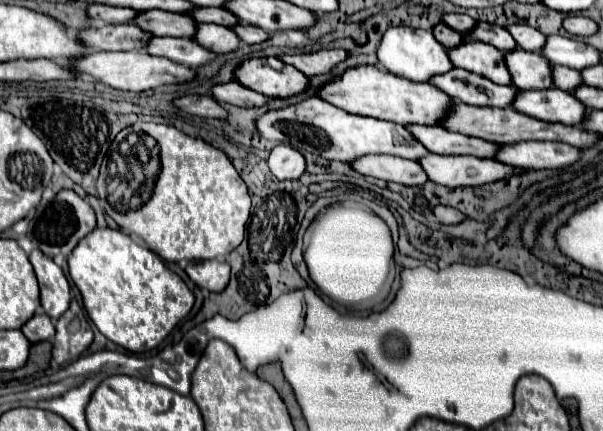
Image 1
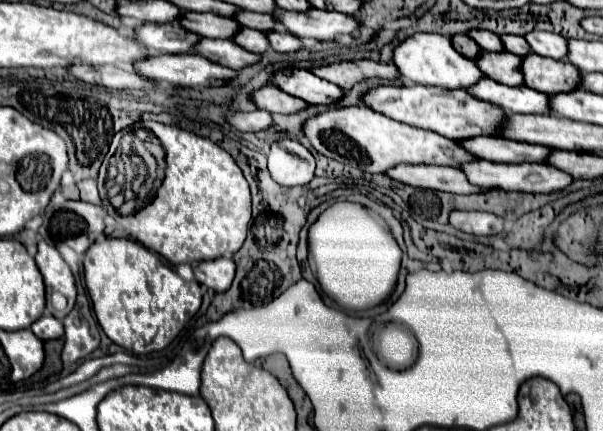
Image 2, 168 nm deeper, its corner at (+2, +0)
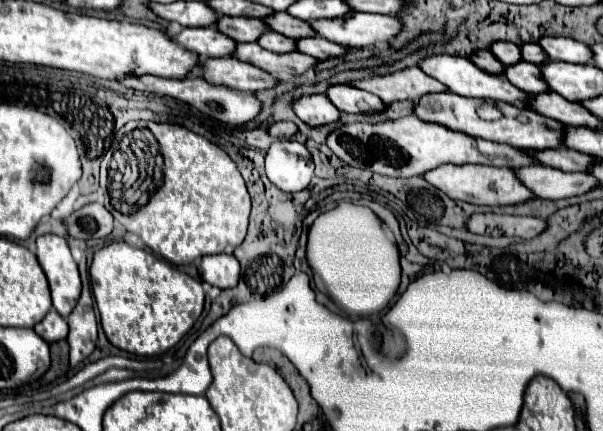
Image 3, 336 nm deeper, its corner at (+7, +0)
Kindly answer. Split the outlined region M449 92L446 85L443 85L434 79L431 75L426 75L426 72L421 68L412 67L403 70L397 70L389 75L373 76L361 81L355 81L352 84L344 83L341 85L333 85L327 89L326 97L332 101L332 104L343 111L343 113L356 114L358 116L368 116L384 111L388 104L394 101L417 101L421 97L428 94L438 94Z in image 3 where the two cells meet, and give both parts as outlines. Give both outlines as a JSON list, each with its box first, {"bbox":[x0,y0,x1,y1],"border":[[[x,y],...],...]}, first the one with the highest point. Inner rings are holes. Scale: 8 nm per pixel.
[{"bbox":[352,67,449,104],"border":[[[419,67],[397,70],[389,75],[373,76],[352,84],[353,87],[377,95],[386,104],[406,100],[417,104],[424,95],[449,92],[446,85],[431,75],[426,75]]]},{"bbox":[326,83,388,116],"border":[[[344,83],[333,85],[327,89],[326,97],[343,113],[368,116],[384,111],[388,104],[380,97],[366,90],[353,87],[353,84]]]}]

